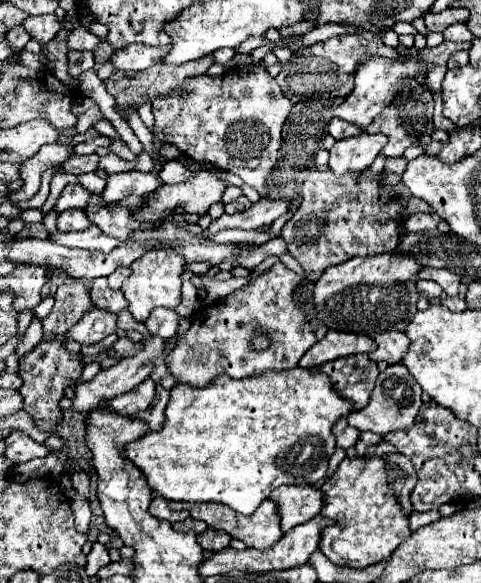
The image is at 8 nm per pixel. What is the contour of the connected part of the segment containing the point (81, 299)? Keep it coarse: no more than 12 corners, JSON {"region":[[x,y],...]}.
{"region":[[80,279],[58,285],[44,341],[66,333],[92,309]]}

